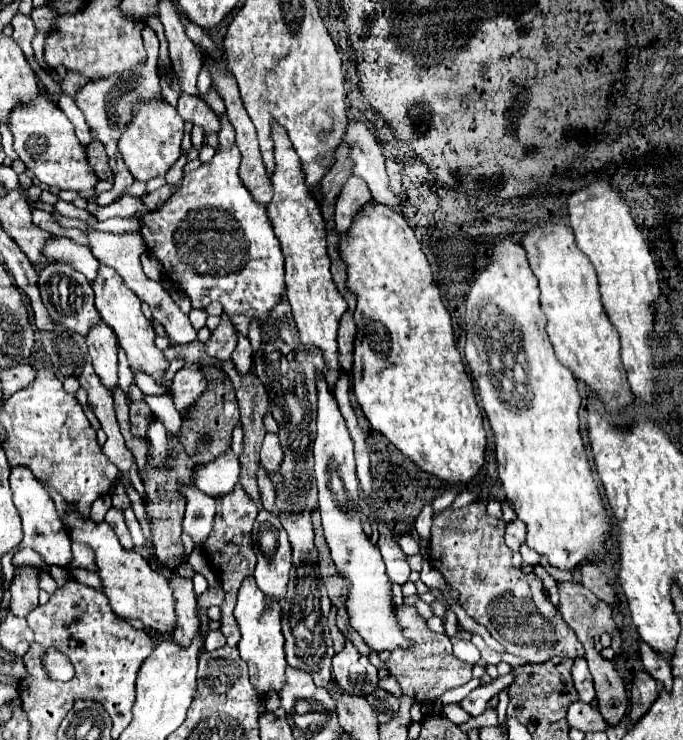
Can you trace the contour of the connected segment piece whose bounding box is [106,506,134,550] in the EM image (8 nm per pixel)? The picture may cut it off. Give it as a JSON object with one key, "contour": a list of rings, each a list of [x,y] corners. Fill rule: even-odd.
{"contour":[[[112,506],[112,508],[108,510],[108,514],[106,514],[106,522],[114,528],[114,532],[116,532],[120,544],[122,544],[126,550],[130,550],[134,544],[132,544],[132,540],[130,540],[128,528],[126,528],[126,524],[124,524],[124,514],[122,514],[122,510]]]}

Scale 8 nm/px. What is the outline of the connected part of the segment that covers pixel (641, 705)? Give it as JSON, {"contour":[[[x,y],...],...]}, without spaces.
{"contour":[[[638,672],[632,680],[632,688],[630,688],[630,718],[632,722],[638,720],[638,716],[642,716],[642,712],[646,712],[650,708],[650,704],[656,700],[658,694],[658,682],[654,682],[654,678],[648,672]]]}

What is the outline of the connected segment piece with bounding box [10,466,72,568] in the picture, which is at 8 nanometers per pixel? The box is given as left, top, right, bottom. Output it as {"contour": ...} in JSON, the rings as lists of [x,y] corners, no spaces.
{"contour":[[[14,466],[12,468],[10,486],[12,486],[14,504],[16,504],[20,518],[22,518],[22,530],[24,530],[24,540],[20,542],[20,546],[34,548],[46,564],[56,564],[56,566],[66,568],[72,560],[70,538],[64,532],[64,526],[60,522],[60,516],[56,512],[56,506],[54,506],[50,494],[44,490],[44,486],[34,478],[34,474],[26,466]]]}

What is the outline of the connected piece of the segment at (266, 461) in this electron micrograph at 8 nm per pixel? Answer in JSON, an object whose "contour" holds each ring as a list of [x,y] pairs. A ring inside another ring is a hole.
{"contour":[[[266,434],[264,444],[262,444],[262,452],[260,452],[260,464],[266,468],[266,472],[276,472],[280,468],[282,462],[282,448],[278,442],[276,434]]]}

